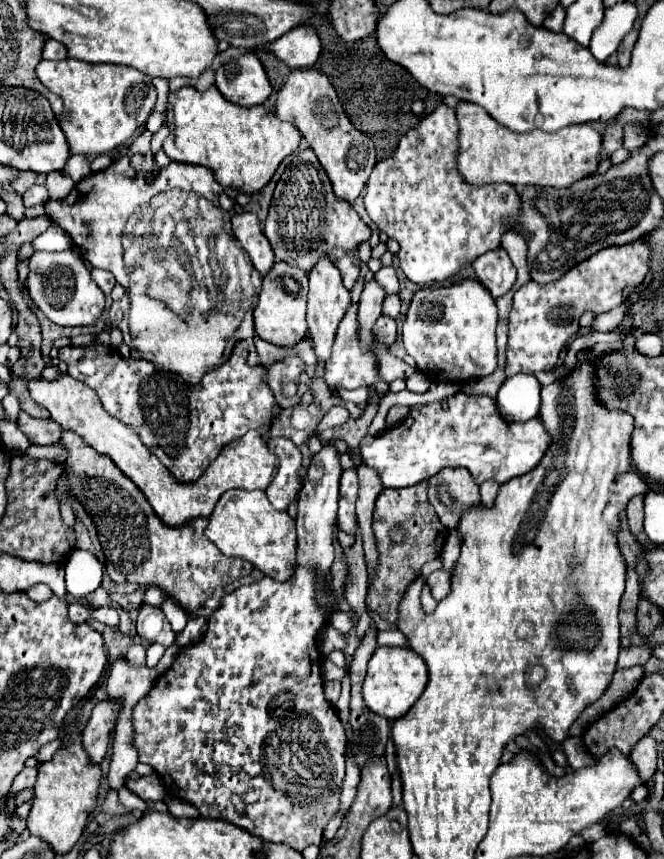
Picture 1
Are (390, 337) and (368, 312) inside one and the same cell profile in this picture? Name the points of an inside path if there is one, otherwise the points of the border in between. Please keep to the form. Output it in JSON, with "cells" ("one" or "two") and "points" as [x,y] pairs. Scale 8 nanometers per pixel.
{"cells":"two","points":[[376,343],[373,334],[371,333],[371,329],[373,328],[373,325],[375,325],[375,321],[379,318],[379,315],[382,314]]}

